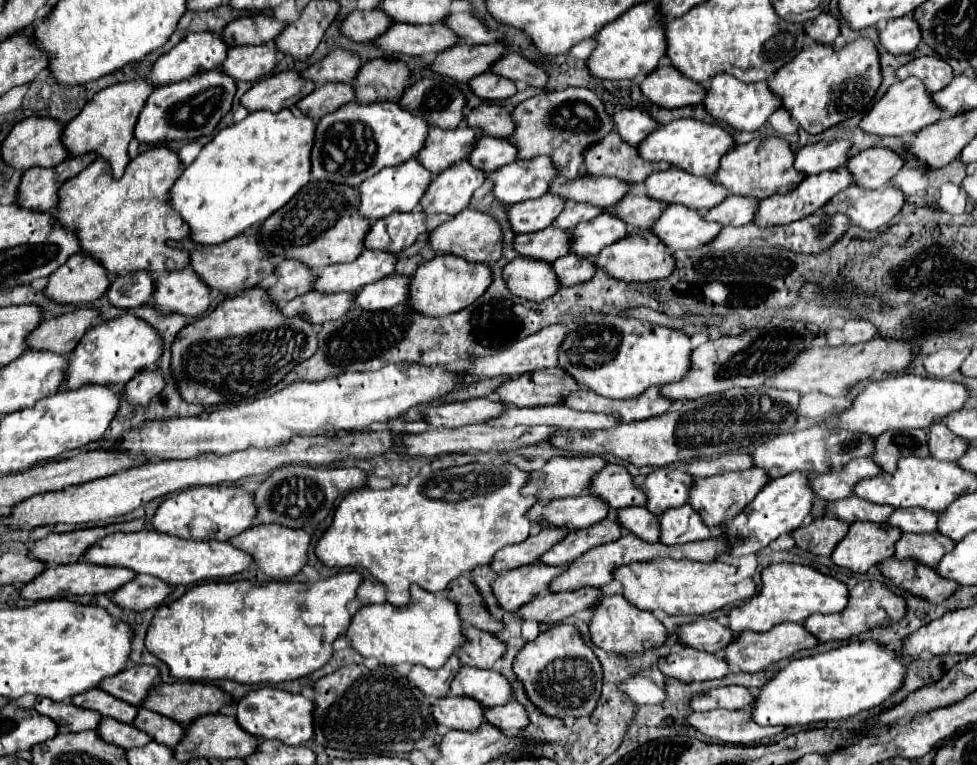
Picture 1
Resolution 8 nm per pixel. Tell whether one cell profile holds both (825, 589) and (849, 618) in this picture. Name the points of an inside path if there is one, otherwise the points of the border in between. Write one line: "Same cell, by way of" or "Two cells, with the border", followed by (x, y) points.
Two cells, with the border (804, 624), (804, 621), (810, 615), (842, 612), (843, 608), (847, 607), (847, 600), (850, 600), (849, 589)

